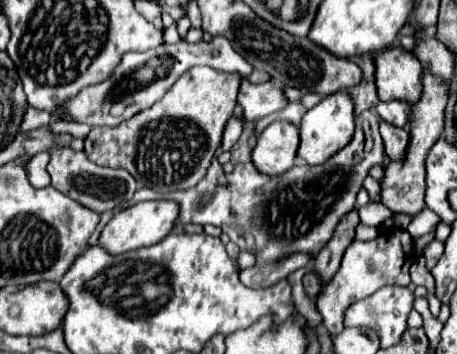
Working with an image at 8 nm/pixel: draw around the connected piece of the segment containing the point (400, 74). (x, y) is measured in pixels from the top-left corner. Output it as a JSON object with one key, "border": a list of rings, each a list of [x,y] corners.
{"border":[[[401,46],[375,54],[375,86],[379,100],[405,100],[415,104],[421,96],[423,64]]]}

